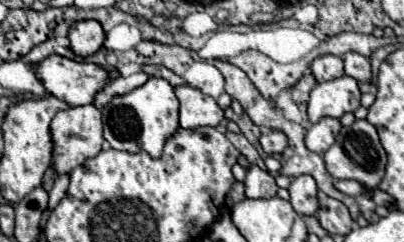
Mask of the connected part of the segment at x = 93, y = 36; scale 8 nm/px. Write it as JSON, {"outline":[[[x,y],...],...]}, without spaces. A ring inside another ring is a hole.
{"outline":[[[77,21],[69,29],[69,49],[75,55],[87,57],[101,49],[105,41],[105,33],[97,21]]]}

